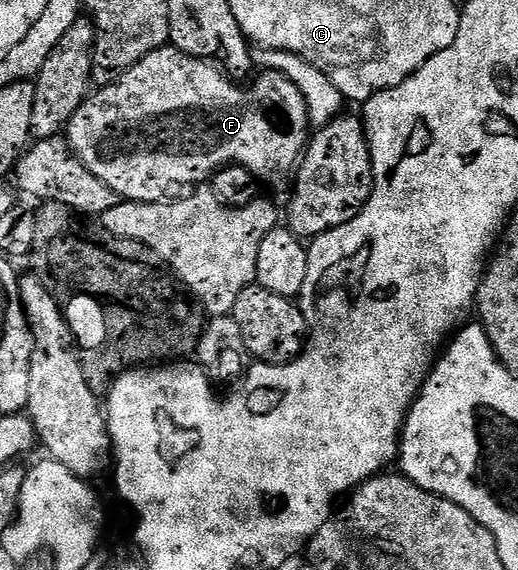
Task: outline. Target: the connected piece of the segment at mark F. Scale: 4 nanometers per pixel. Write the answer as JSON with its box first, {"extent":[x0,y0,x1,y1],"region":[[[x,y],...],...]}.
{"extent":[65,47,309,203],"region":[[[174,47],[158,49],[149,55],[145,55],[145,59],[141,59],[141,63],[137,63],[129,71],[122,73],[114,83],[102,86],[98,91],[95,91],[99,93],[92,92],[90,96],[88,96],[81,108],[73,115],[71,122],[67,124],[65,130],[67,143],[83,166],[91,171],[97,179],[101,179],[101,183],[105,183],[105,187],[109,187],[113,190],[116,198],[124,201],[154,203],[168,200],[168,198],[172,196],[170,193],[173,192],[174,189],[183,189],[179,191],[187,191],[192,187],[202,186],[204,183],[210,182],[211,178],[214,177],[220,169],[225,169],[229,165],[240,165],[241,167],[245,167],[257,179],[264,179],[263,177],[279,177],[282,173],[287,172],[290,174],[292,170],[299,165],[300,158],[303,156],[304,149],[307,148],[309,140],[307,100],[298,93],[295,84],[285,75],[272,73],[270,71],[263,71],[260,72],[260,74],[259,78],[256,76],[254,80],[250,82],[252,85],[249,86],[248,89],[242,89],[242,87],[239,86],[242,84],[236,83],[223,72],[222,68],[216,67],[212,62],[203,61],[199,57],[190,57]]]}

